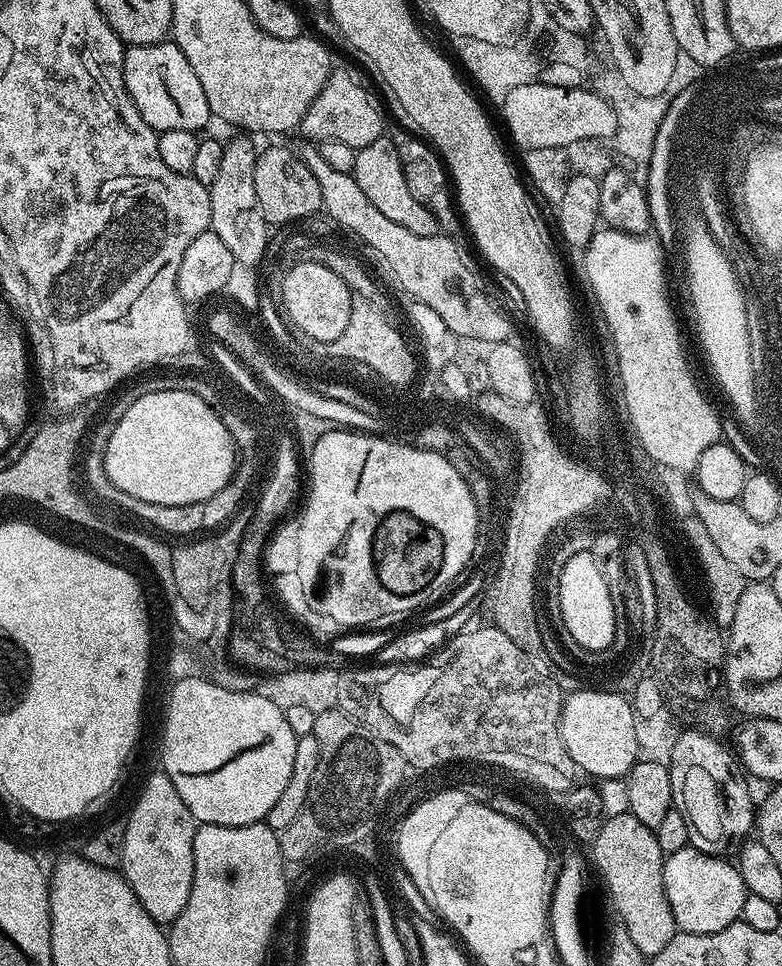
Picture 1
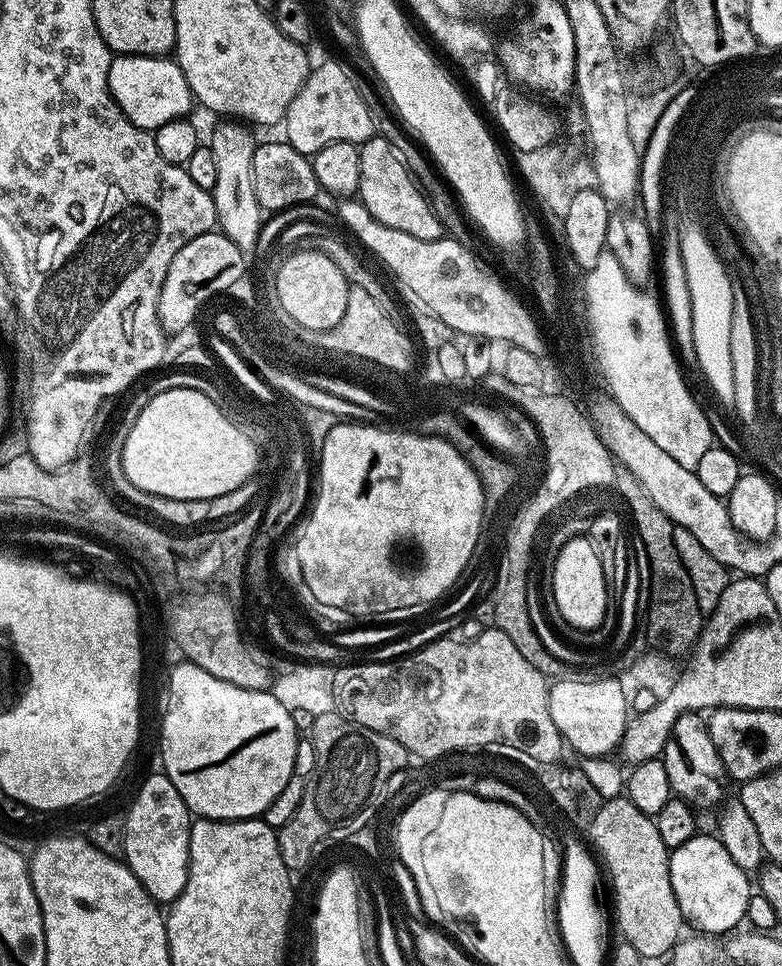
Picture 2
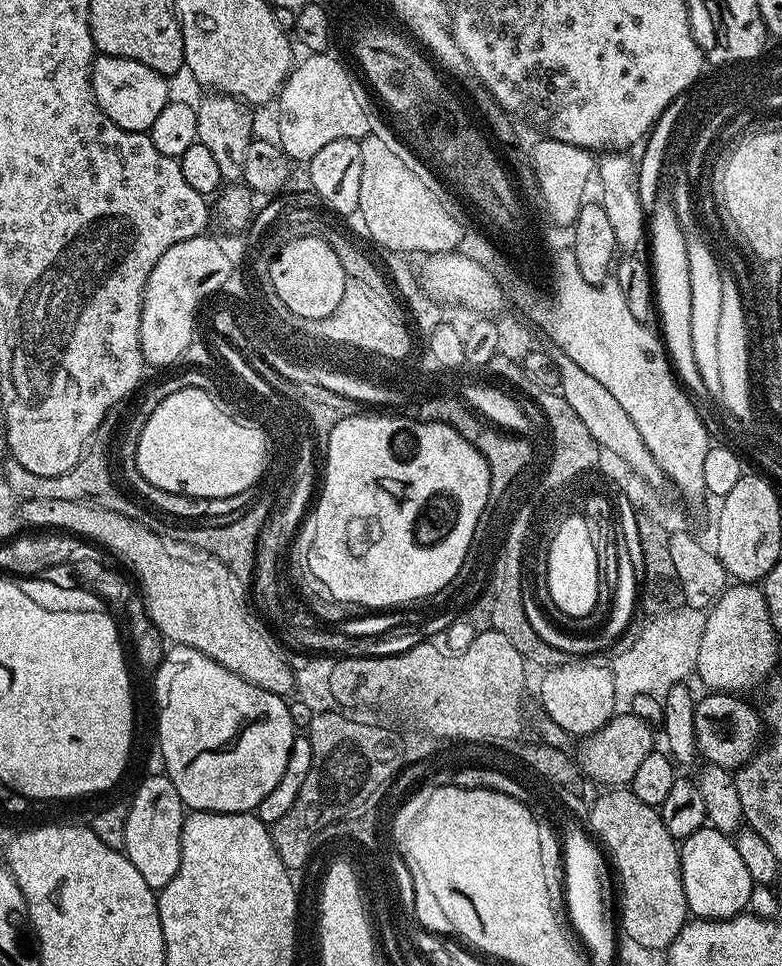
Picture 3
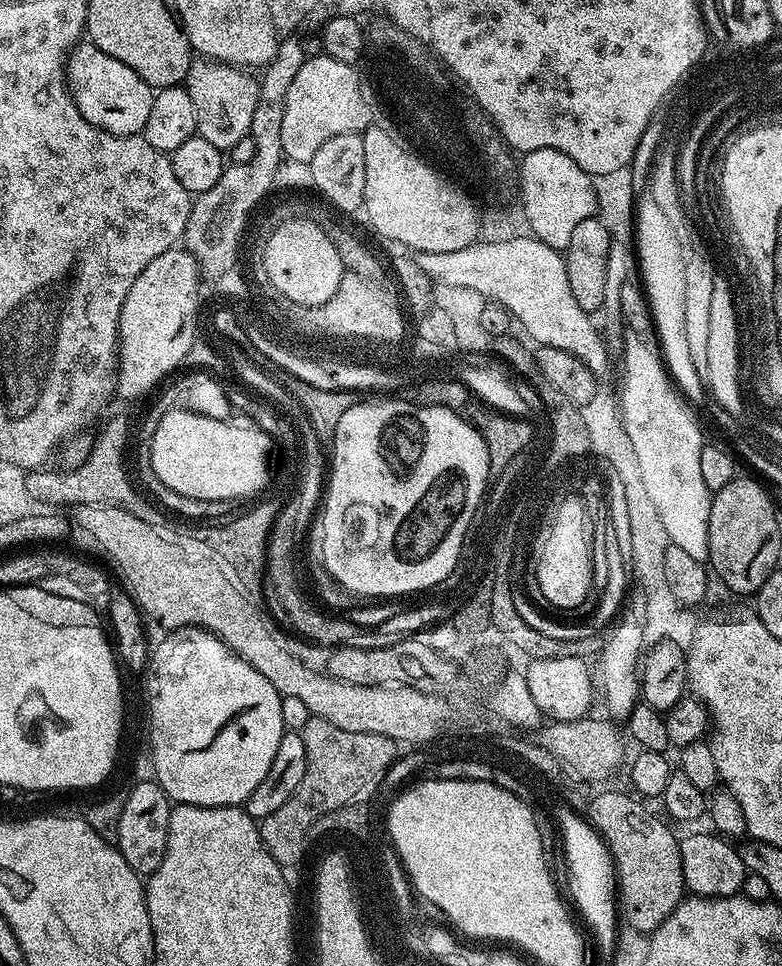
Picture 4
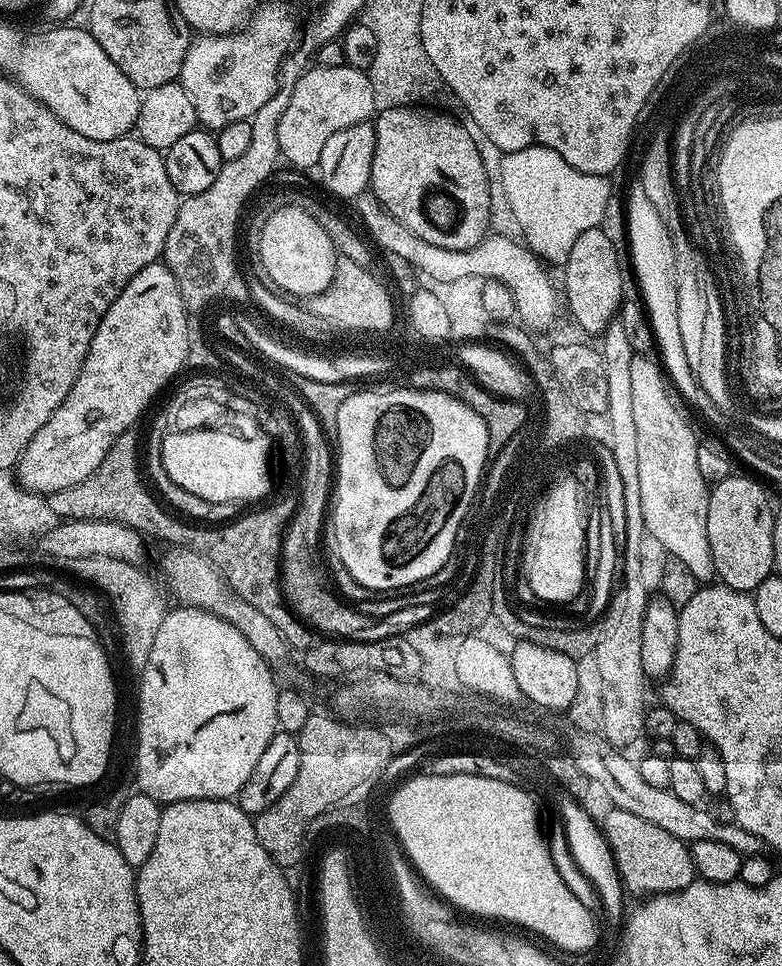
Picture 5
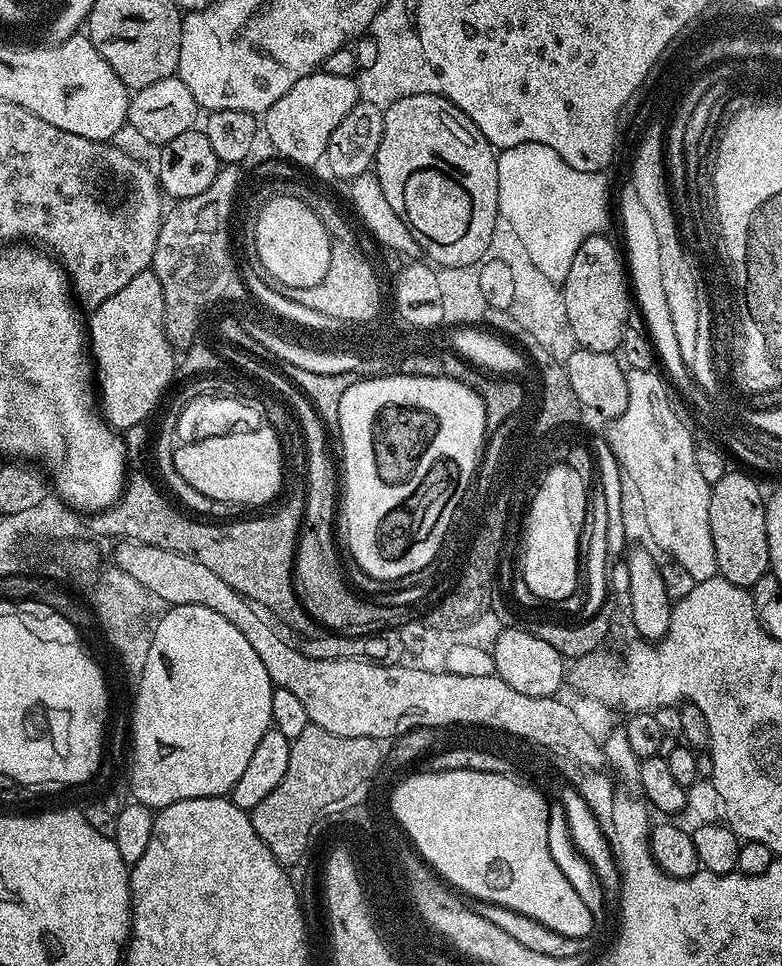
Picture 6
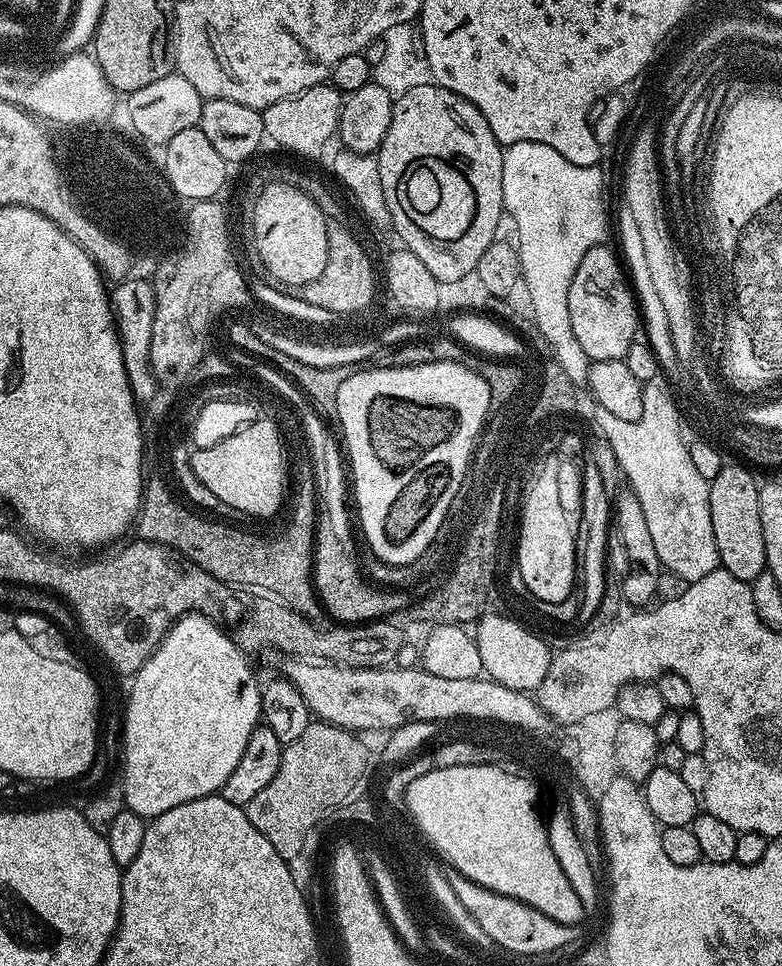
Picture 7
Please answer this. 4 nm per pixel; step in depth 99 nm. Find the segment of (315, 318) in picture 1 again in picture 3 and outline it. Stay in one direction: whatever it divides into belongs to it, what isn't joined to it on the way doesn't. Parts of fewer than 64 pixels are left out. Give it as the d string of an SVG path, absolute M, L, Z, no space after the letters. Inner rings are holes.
M312 236L285 243L272 258L269 277L273 284L272 295L302 321L334 314L338 302L342 302L342 290L346 290L349 279L342 270L342 262L338 262L338 254L334 254L322 238Z

